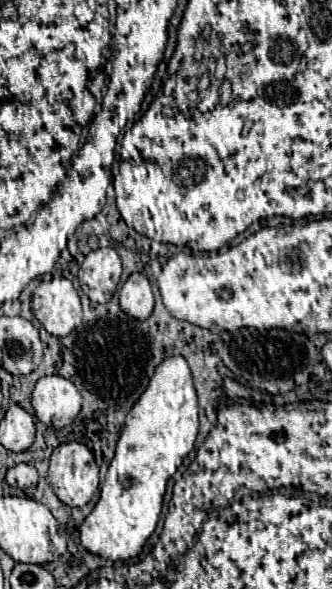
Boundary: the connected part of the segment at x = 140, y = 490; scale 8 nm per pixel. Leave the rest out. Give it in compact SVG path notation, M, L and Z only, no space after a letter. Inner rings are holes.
M182 356L166 358L156 366L146 392L128 412L100 500L80 526L80 540L88 552L110 560L128 560L142 552L160 518L166 484L192 450L196 434L198 398L188 362Z

